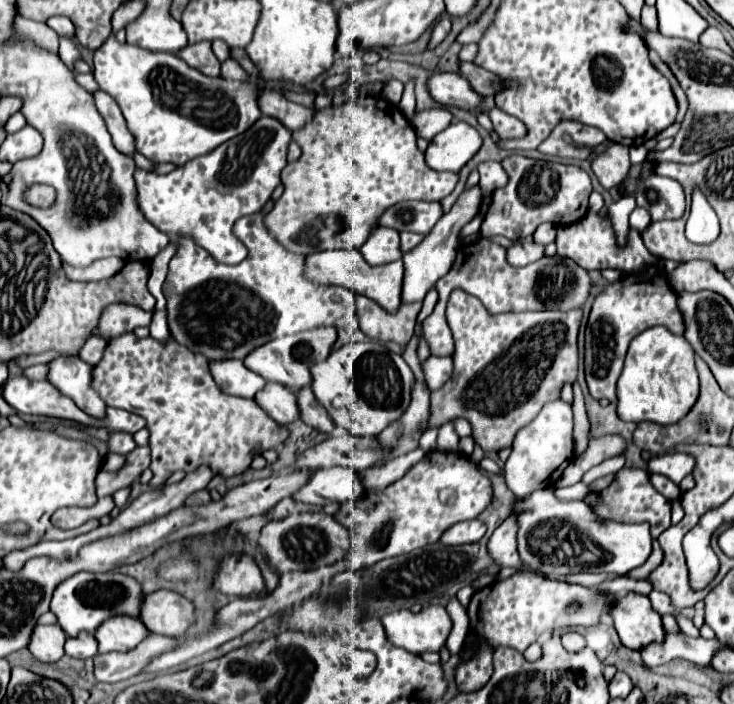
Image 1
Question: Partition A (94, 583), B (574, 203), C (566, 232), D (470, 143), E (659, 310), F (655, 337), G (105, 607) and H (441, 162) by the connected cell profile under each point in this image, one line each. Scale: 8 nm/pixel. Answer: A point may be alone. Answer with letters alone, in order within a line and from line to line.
A G
B
C
D H
E
F

